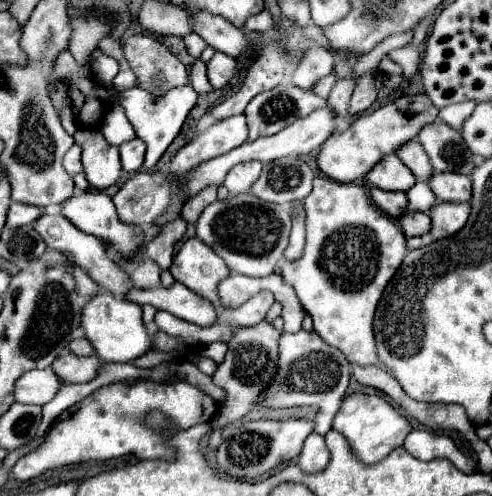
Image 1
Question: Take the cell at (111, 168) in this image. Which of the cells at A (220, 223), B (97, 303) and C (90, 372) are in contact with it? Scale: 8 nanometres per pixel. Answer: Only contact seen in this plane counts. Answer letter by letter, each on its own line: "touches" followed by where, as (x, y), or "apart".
A: apart
B: apart
C: apart

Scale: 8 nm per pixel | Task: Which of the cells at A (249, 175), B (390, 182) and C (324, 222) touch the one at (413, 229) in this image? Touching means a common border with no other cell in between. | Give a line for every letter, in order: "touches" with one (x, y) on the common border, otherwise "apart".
A: apart
B: apart
C: touches (401, 229)

